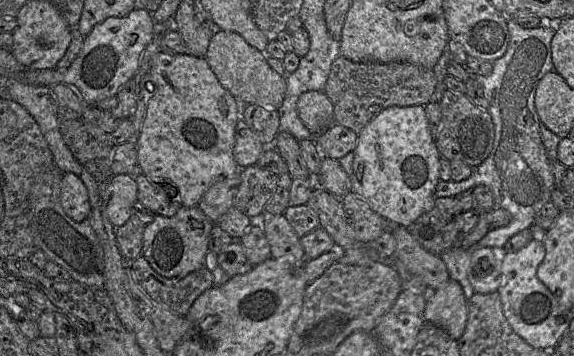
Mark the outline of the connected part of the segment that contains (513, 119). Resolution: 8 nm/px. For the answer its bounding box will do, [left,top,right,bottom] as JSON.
[436,18,556,300]

